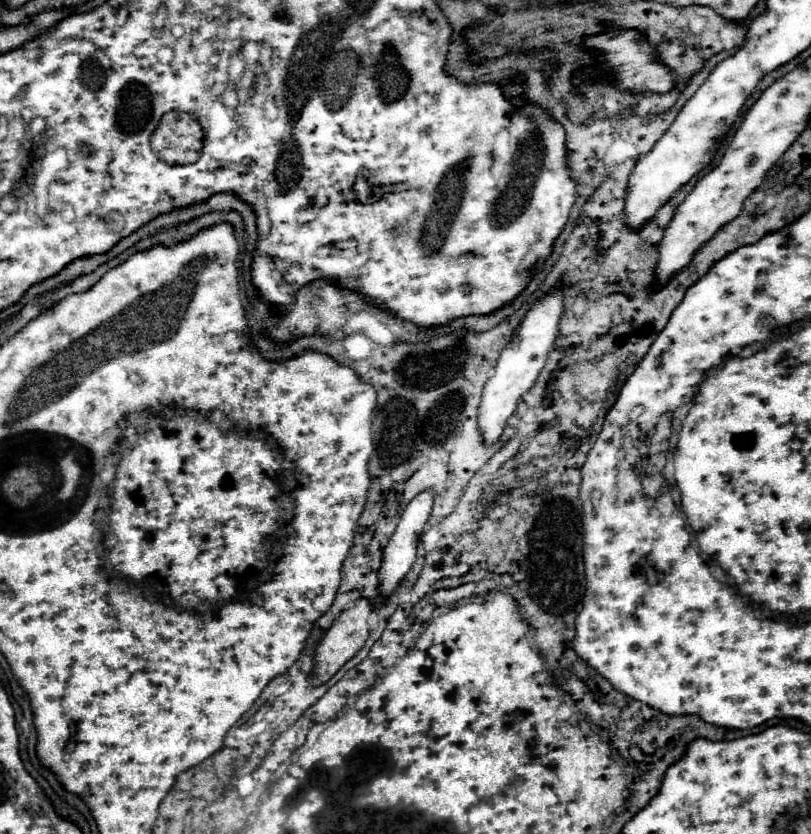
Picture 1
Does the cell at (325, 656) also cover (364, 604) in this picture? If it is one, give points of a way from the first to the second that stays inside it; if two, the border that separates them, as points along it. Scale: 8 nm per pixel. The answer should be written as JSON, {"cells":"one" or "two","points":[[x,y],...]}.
{"cells":"one","points":[[325,648],[347,620]]}

